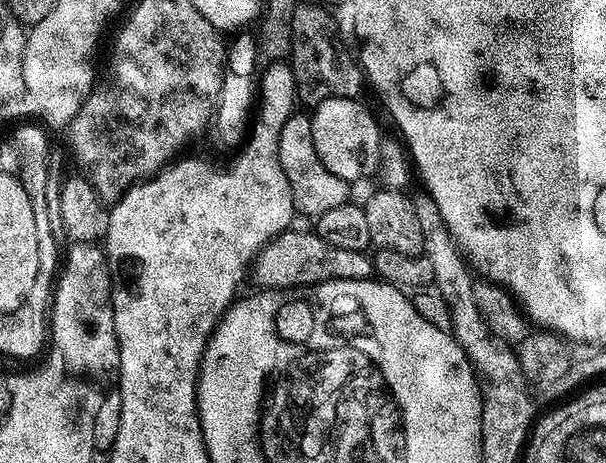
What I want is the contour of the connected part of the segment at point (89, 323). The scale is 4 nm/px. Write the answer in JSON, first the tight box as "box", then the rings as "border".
{"box":[51,242,117,374],"border":[[[76,242],[70,243],[69,257],[64,257],[63,267],[59,272],[59,279],[55,284],[55,295],[51,300],[51,340],[57,343],[60,359],[65,361],[66,369],[72,370],[77,374],[89,374],[85,372],[105,372],[116,369],[117,366],[117,335],[113,333],[113,281],[109,271],[109,261],[105,254],[104,247],[98,246],[96,243],[92,244],[78,244]]]}

